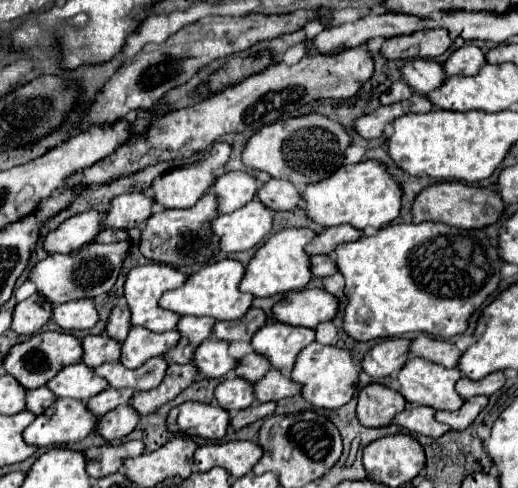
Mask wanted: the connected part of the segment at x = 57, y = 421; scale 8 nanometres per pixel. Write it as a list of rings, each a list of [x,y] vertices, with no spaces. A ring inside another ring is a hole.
[[[57,398],[55,404],[25,428],[23,438],[35,446],[79,442],[97,428],[97,422],[99,416],[95,416],[83,400]]]

